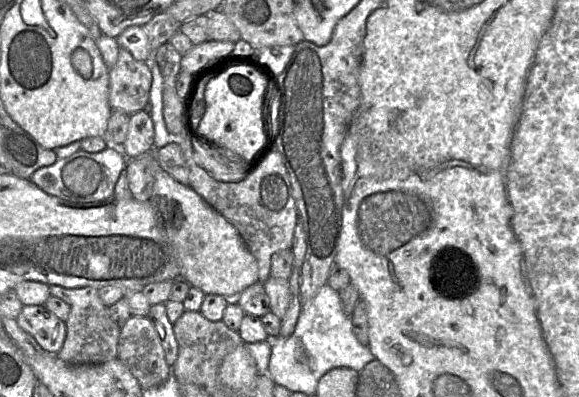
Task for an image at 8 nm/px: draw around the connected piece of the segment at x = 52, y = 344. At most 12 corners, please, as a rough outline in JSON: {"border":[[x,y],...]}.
{"border":[[23,305],[16,321],[44,351],[58,354],[66,321],[45,305]]}

